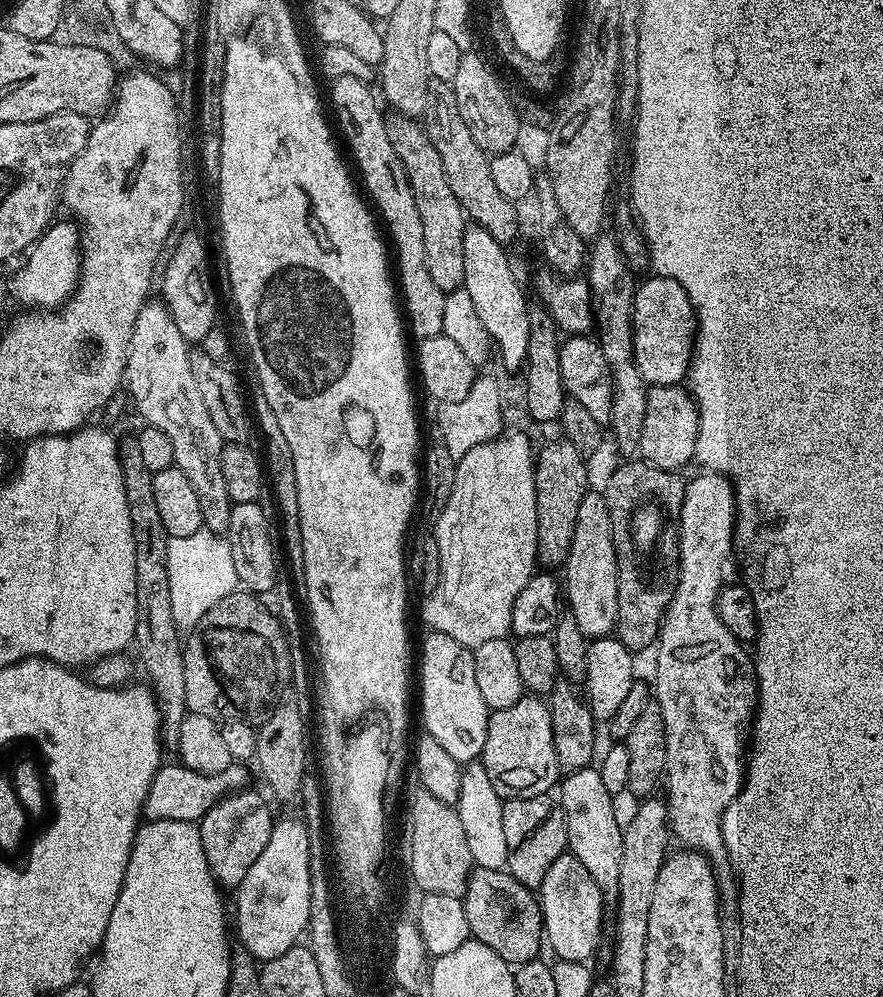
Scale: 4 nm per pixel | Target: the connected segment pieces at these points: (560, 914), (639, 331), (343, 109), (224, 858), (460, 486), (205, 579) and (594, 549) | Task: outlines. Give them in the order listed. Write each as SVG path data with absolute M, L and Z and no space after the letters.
M565 852L550 864L538 889L545 939L559 960L585 963L590 960L602 928L603 892L575 855Z
M649 275L649 280L644 280L635 289L632 298L632 356L637 366L638 373L648 386L670 386L680 384L687 377L688 365L692 363L692 345L696 330L696 312L692 309L692 300L682 290L674 278Z
M343 76L342 78L338 78L337 80L331 81L330 87L332 87L332 108L334 111L336 111L336 120L338 123L340 123L340 132L342 135L344 135L344 140L346 143L348 143L348 148L350 151L352 151L352 156L354 159L356 159L356 164L358 167L360 167L360 176L362 179L364 179L364 188L363 191L366 193L368 191L367 199L371 201L371 203L374 205L376 203L375 211L378 213L380 211L379 219L382 221L384 219L383 227L386 229L386 236L387 239L390 241L392 239L392 244L394 247L396 247L396 256L394 252L394 268L395 271L398 273L398 292L399 295L402 297L402 308L403 311L406 313L406 324L407 327L410 329L411 335L412 332L414 335L416 335L415 339L417 341L425 340L426 338L434 338L435 336L441 335L443 333L444 327L442 326L442 306L444 305L444 297L445 293L442 290L438 290L438 286L434 286L434 282L430 278L430 270L426 266L426 242L422 239L422 218L418 218L418 206L414 206L414 190L410 190L410 182L406 178L406 170L402 166L402 162L398 158L398 154L394 154L394 146L390 142L390 138L386 134L386 126L384 125L386 116L385 113L380 113L380 108L378 105L376 105L376 98L378 102L378 96L375 91L374 93L371 92L370 89L368 89L369 85L365 83L363 80L359 80L358 78L354 78L353 76Z
M241 790L223 796L198 822L206 862L217 885L224 890L234 890L240 885L250 866L254 866L258 854L266 850L266 842L270 842L274 815L267 802L252 791Z
M510 432L501 434L496 439L486 442L482 446L474 446L474 450L470 450L463 458L456 462L454 490L450 494L445 508L441 510L434 520L434 525L436 525L436 548L434 548L434 552L435 555L440 557L440 581L436 589L423 597L424 605L420 608L420 616L429 624L427 627L431 631L446 634L450 638L454 638L454 642L462 642L462 646L473 650L478 646L482 646L482 642L503 640L511 633L514 598L518 598L522 586L526 586L526 582L534 575L538 568L538 561L536 559L538 514L536 513L536 483L534 482L534 474L536 473L534 447L532 448L531 442L522 433Z
M202 530L198 534L190 534L190 538L171 538L168 542L168 581L170 582L170 606L176 627L191 630L196 623L222 598L237 591L238 581L234 570L234 554L230 554L230 546L223 535Z
M589 490L582 498L582 506L578 506L578 522L574 525L574 538L568 547L568 559L562 565L562 588L566 593L566 604L574 622L578 622L578 630L589 638L611 637L616 631L618 618L618 562L614 550L614 538L610 530L610 509L606 506L603 491Z

